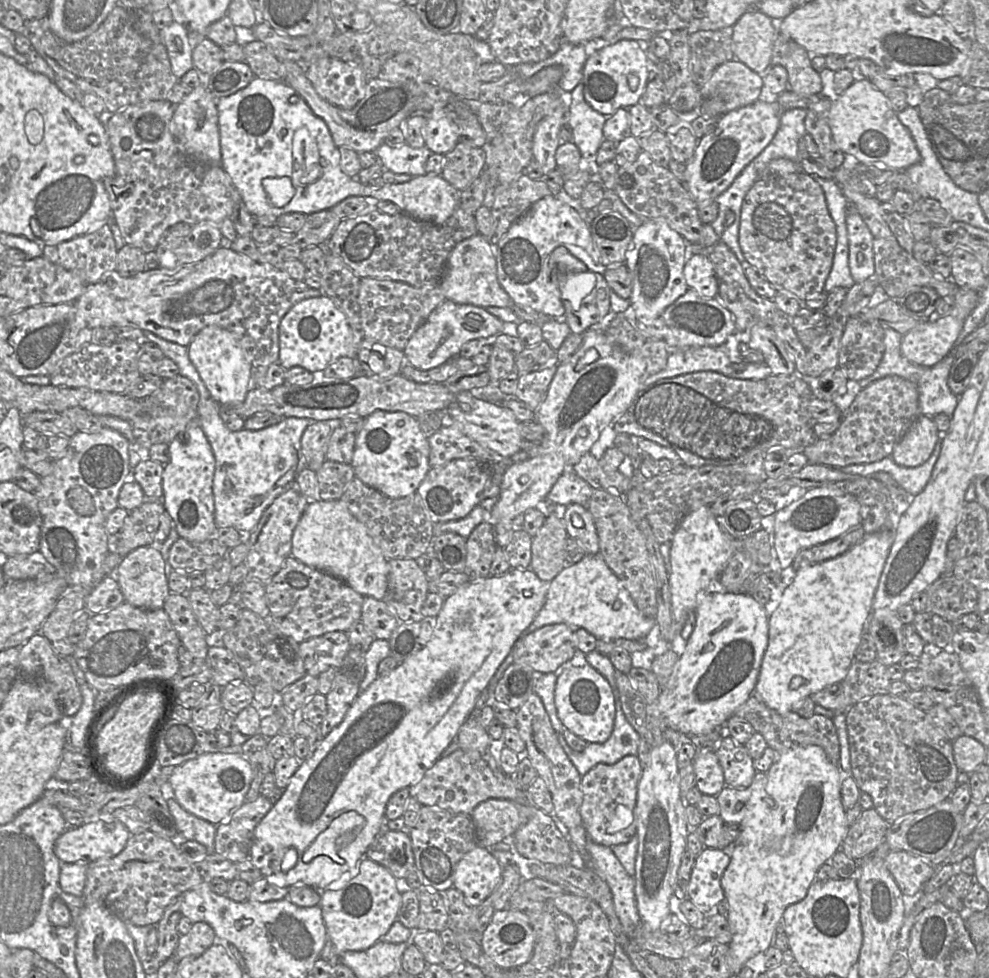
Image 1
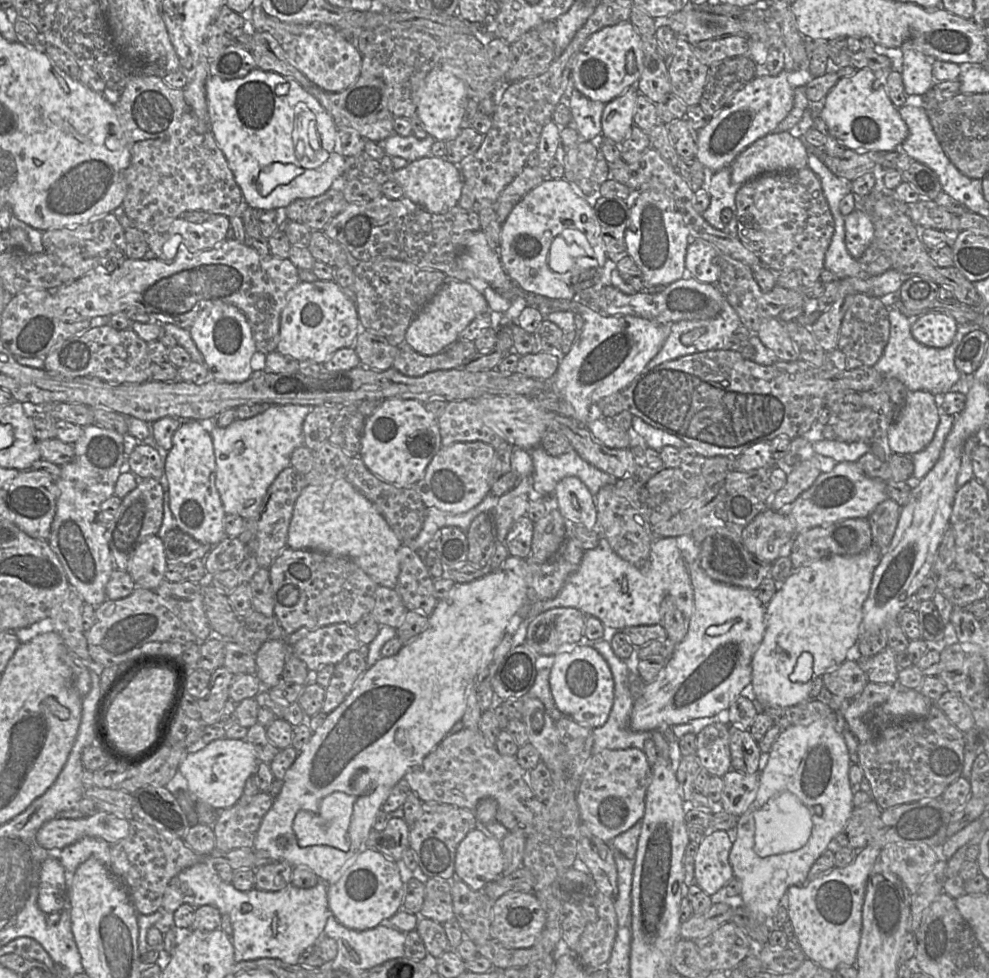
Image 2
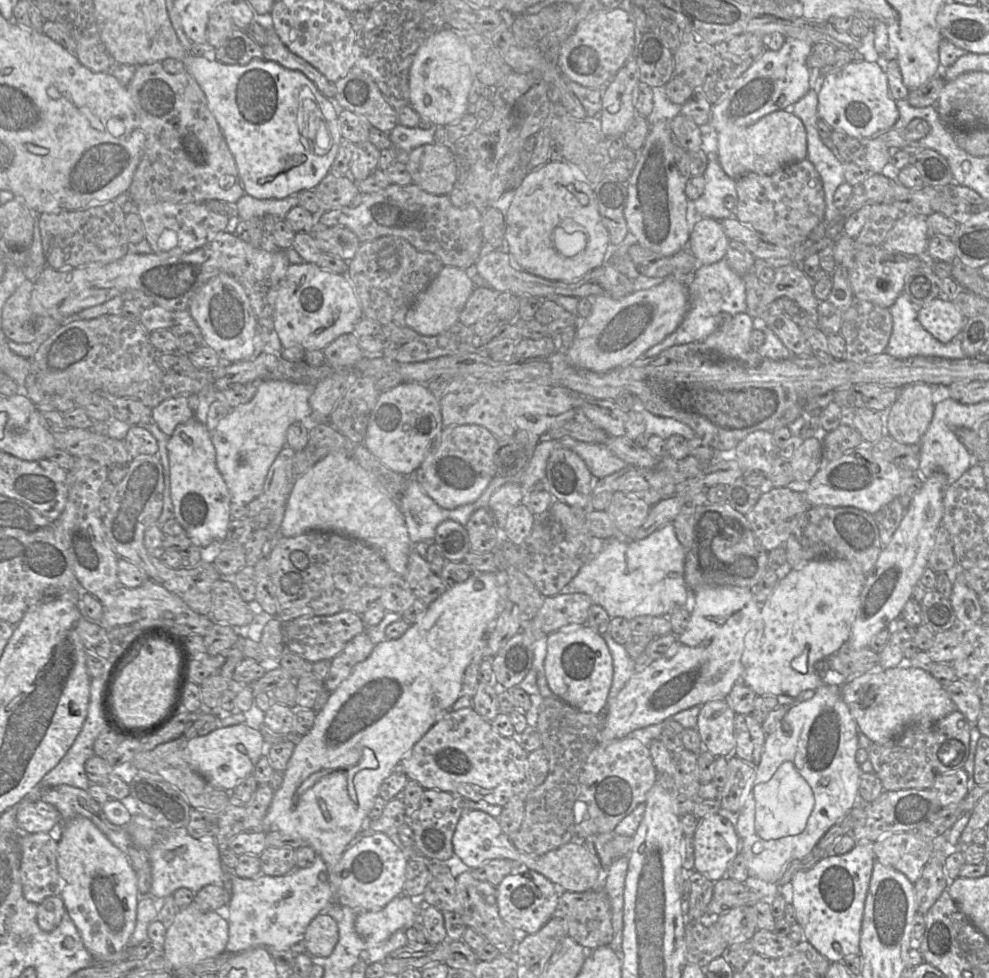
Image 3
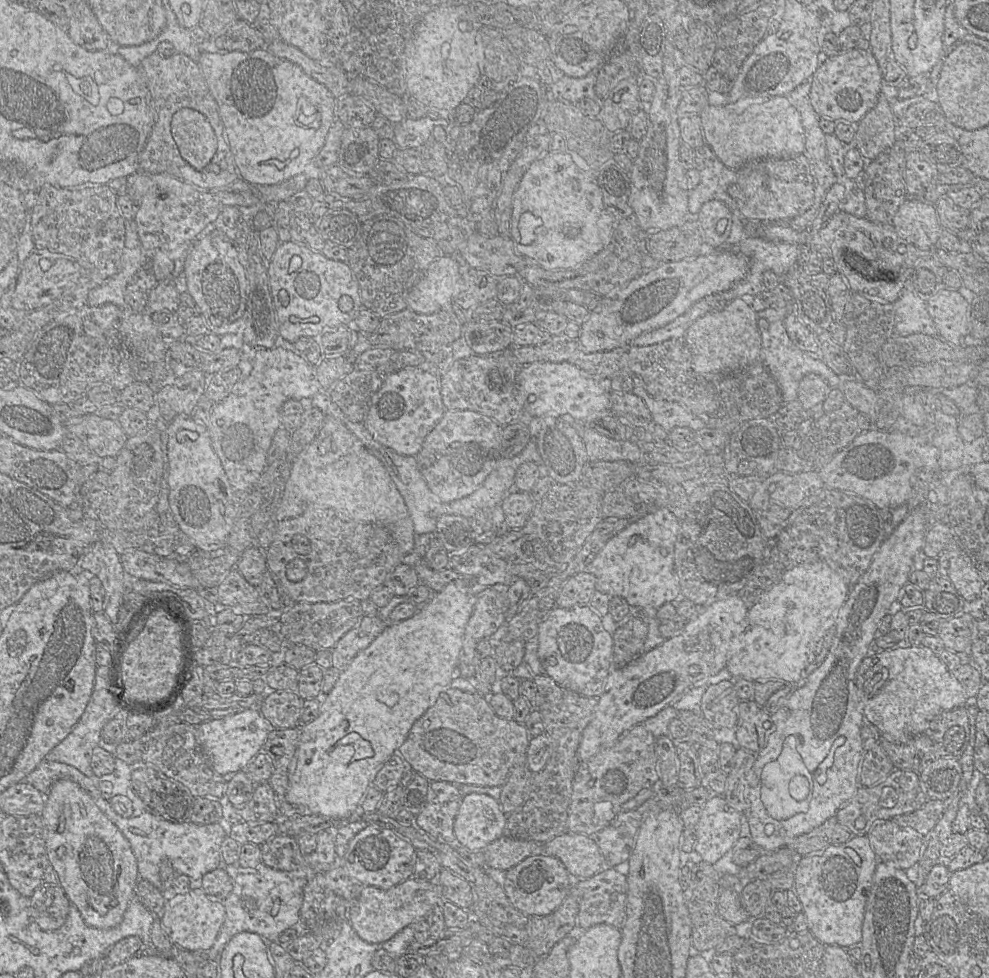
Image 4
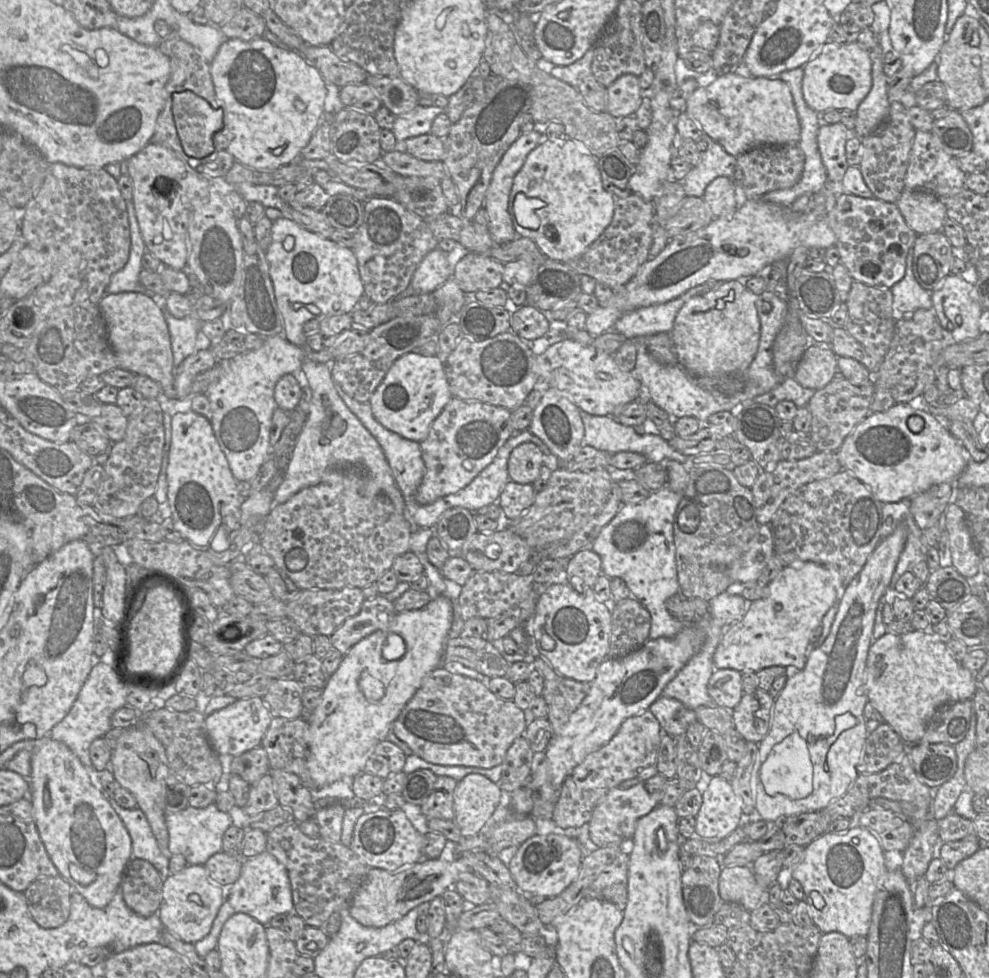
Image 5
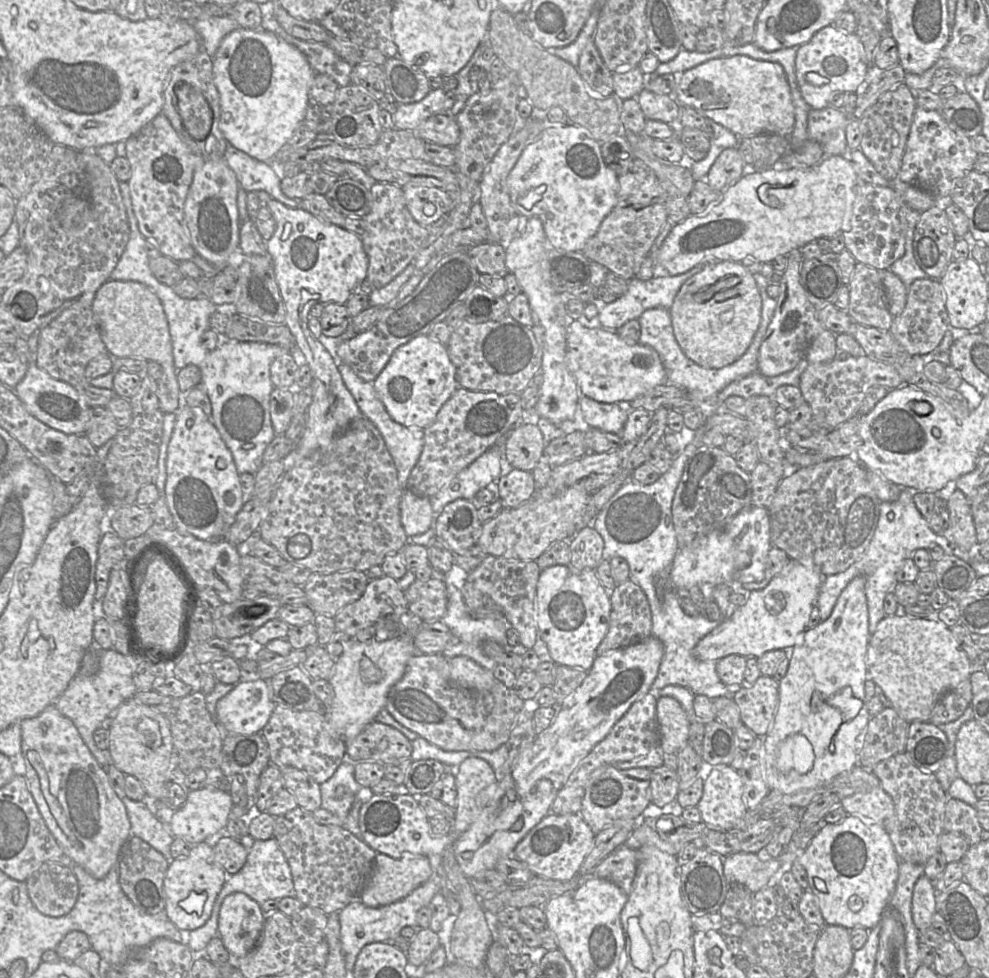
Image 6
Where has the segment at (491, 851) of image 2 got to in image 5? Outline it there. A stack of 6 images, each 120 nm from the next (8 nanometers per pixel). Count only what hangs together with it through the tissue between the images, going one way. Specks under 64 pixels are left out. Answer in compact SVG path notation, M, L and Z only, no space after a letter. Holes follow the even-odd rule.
M470 773L454 791L454 821L463 838L481 832L501 803L500 787L482 774Z

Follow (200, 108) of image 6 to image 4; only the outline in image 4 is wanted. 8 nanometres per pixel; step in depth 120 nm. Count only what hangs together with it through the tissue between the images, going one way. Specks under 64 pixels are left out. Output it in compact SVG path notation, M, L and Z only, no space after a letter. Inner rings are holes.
M179 109L172 118L172 133L181 156L191 166L201 170L211 162L217 139L209 120L201 112Z

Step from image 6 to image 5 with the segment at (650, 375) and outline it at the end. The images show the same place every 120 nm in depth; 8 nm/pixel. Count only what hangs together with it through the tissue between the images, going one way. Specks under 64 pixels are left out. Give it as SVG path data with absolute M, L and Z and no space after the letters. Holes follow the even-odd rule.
M562 338L536 356L533 371L535 374L533 388L541 393L541 398L546 393L554 394L558 398L565 397L590 415L611 416L641 395L640 381L632 372L622 371L614 355L568 338Z

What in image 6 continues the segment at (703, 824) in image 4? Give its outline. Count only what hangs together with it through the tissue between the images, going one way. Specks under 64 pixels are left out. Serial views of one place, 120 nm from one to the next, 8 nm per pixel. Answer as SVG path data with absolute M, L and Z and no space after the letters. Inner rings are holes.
M731 765L710 767L697 807L701 822L713 831L727 831L742 822L749 810L740 773Z

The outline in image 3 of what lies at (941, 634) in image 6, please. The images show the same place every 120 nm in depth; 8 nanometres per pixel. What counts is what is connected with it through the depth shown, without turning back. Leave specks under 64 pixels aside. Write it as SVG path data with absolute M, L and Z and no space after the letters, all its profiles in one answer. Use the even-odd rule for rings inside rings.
M877 665L851 682L843 684L840 693L857 728L877 744L893 743L910 726L932 727L956 709L941 684L929 672L914 667L883 669Z

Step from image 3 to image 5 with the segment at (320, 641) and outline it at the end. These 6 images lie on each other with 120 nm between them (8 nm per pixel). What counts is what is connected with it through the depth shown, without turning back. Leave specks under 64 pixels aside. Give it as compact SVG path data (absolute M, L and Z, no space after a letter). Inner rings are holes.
M344 587L342 589L301 590L298 597L287 604L287 616L298 626L300 633L315 637L331 636L343 622L359 613L365 600L361 588Z

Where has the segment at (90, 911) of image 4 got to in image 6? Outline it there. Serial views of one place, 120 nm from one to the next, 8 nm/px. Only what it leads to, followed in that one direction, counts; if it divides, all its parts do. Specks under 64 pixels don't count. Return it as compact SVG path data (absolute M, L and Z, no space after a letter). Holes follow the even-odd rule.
M55 705L48 706L36 717L20 721L19 725L21 729L21 753L23 755L25 763L25 778L27 786L33 796L33 799L37 805L37 808L41 816L44 819L46 826L48 827L49 831L61 847L62 851L75 864L80 865L85 871L87 871L96 879L104 878L108 874L110 869L113 866L117 865L121 848L131 835L131 826L123 802L119 799L119 797L116 795L116 793L110 786L109 779L104 768L101 765L99 765L99 763L93 757L90 750L82 740L73 722L69 718L63 716L58 711Z

